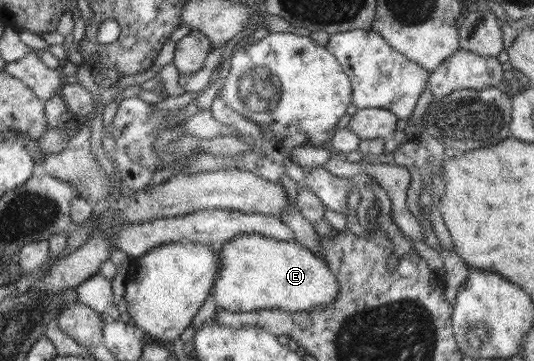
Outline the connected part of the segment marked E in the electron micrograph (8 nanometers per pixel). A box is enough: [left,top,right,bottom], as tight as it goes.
[211,234,339,312]

